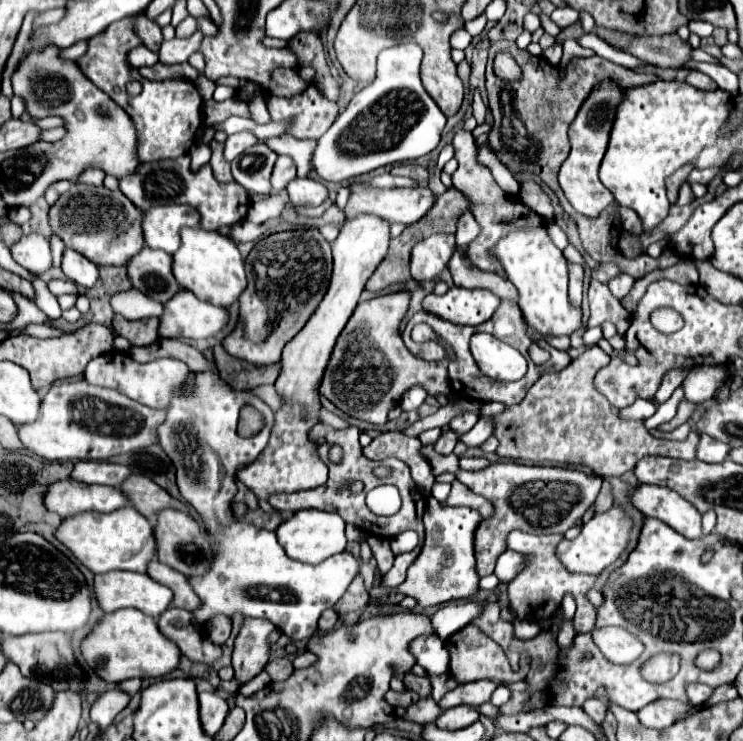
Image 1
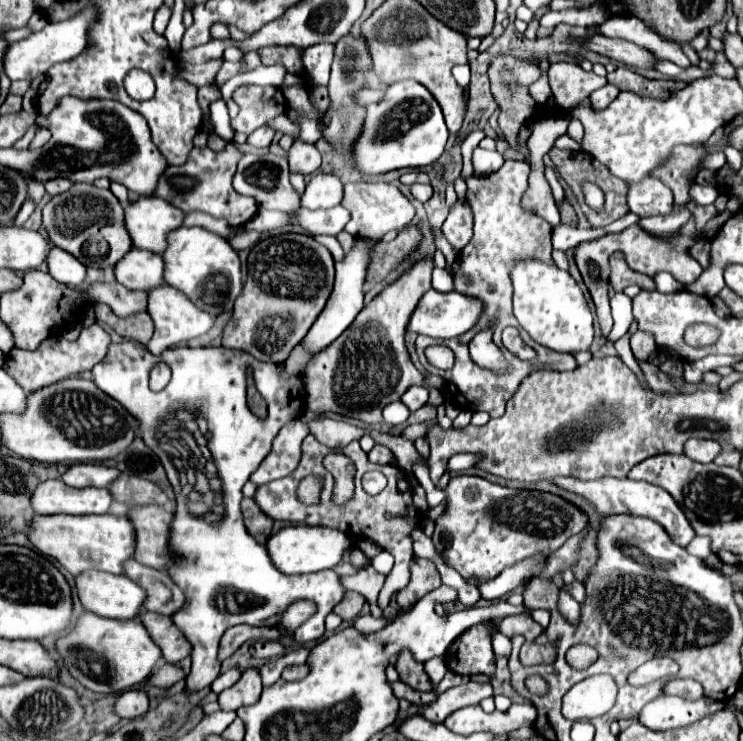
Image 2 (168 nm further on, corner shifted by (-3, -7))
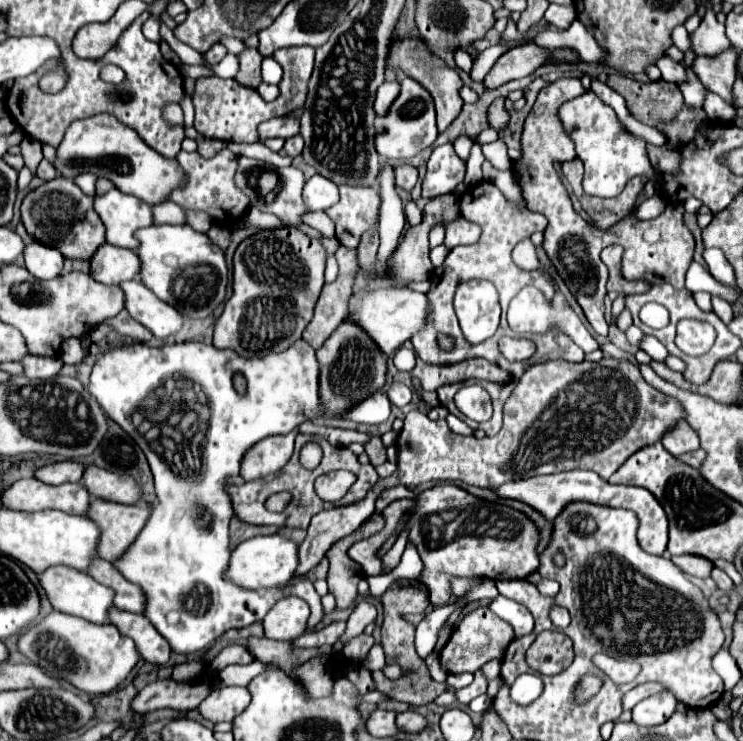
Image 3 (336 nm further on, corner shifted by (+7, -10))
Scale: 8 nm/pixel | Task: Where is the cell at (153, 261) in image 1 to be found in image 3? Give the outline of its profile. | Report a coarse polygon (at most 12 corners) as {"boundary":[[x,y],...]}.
{"boundary":[[102,244],[90,258],[90,276],[102,284],[136,280],[134,250]]}

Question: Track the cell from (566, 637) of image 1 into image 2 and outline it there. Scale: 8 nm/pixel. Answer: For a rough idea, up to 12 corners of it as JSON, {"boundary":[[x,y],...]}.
{"boundary":[[560,589],[558,613],[570,623],[580,625],[580,603]]}

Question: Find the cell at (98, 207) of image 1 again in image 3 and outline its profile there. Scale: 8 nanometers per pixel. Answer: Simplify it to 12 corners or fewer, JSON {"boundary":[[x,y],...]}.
{"boundary":[[62,176],[30,190],[34,240],[90,260],[106,242],[92,198]]}

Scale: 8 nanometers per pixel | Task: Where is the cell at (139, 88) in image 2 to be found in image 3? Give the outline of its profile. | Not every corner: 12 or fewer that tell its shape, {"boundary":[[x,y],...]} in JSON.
{"boundary":[[114,64],[102,68],[102,80],[120,84],[126,74]]}

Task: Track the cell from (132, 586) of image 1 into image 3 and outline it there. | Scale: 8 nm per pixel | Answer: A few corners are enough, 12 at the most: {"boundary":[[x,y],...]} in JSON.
{"boundary":[[66,566],[38,574],[54,610],[108,622],[114,592]]}

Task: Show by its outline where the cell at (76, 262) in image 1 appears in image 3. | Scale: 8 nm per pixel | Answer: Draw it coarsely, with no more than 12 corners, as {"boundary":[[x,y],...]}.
{"boundary":[[24,246],[24,266],[38,280],[62,274],[64,256],[50,246]]}

